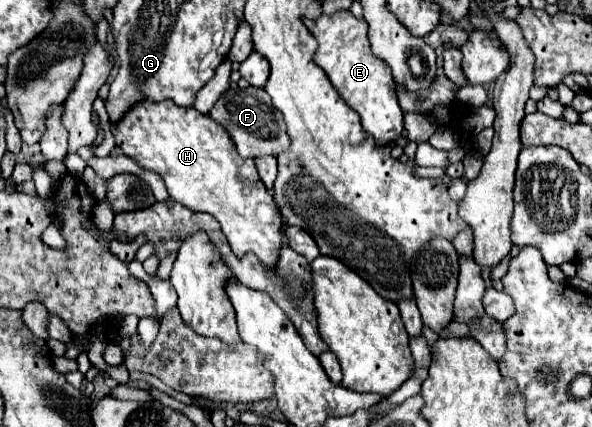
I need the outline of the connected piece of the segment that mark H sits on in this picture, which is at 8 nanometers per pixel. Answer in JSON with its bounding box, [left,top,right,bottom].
[110,99,284,267]

